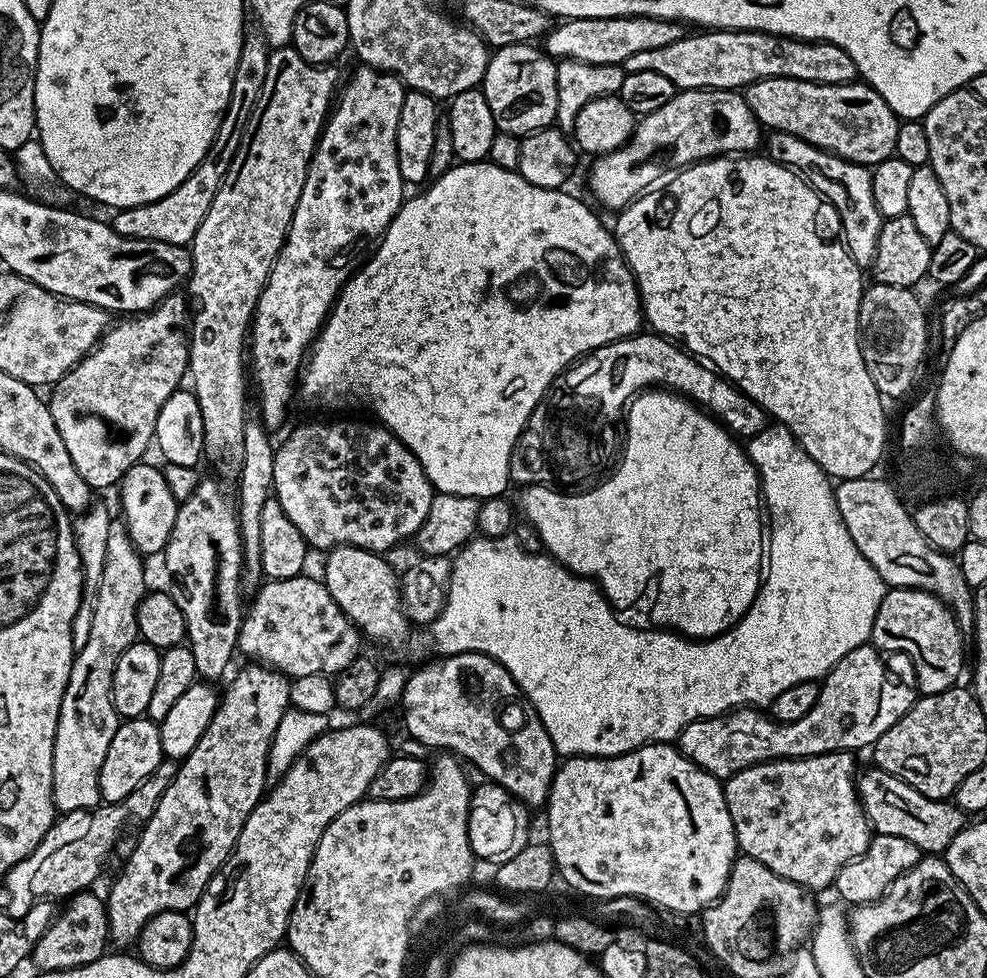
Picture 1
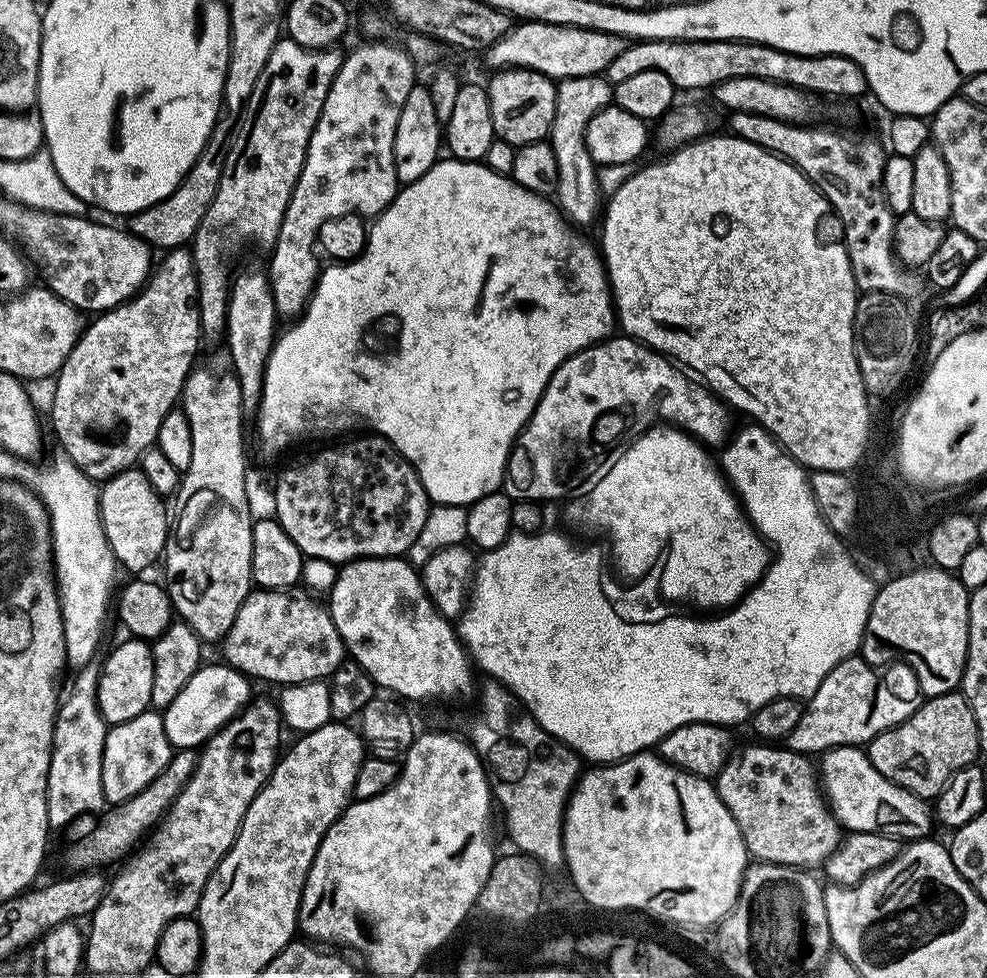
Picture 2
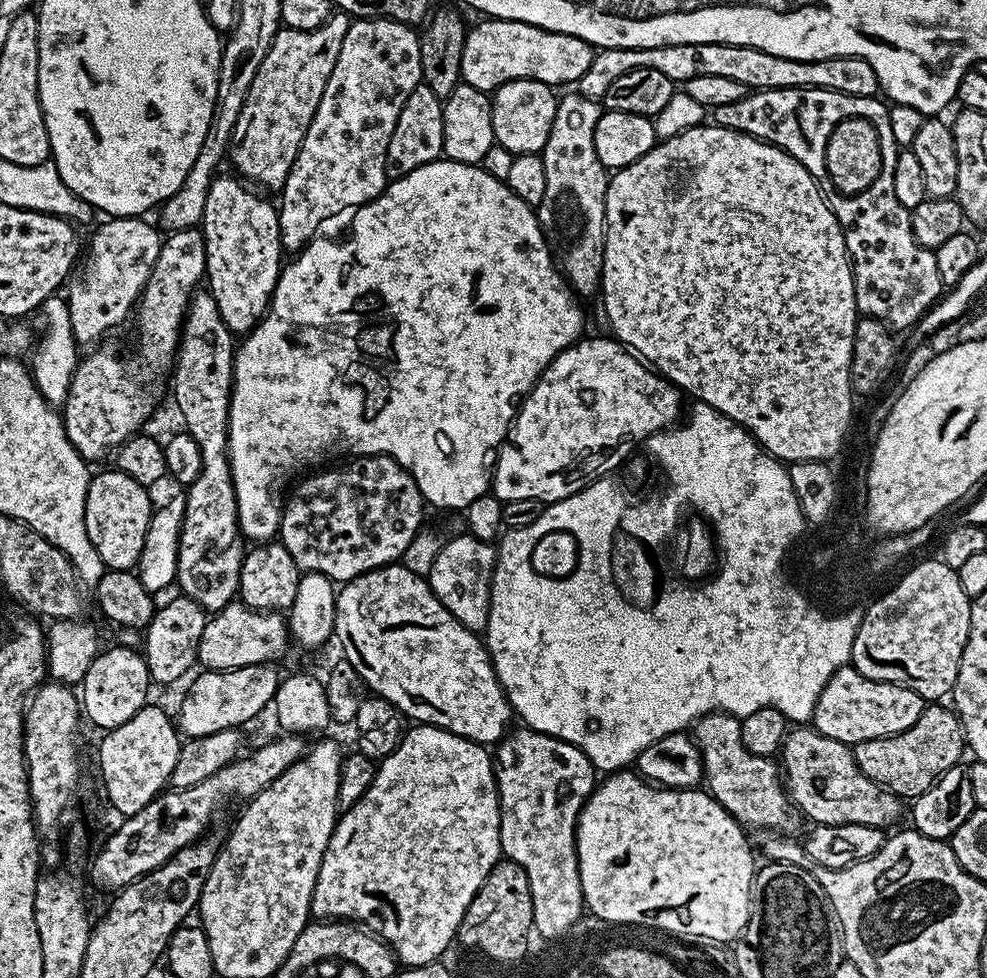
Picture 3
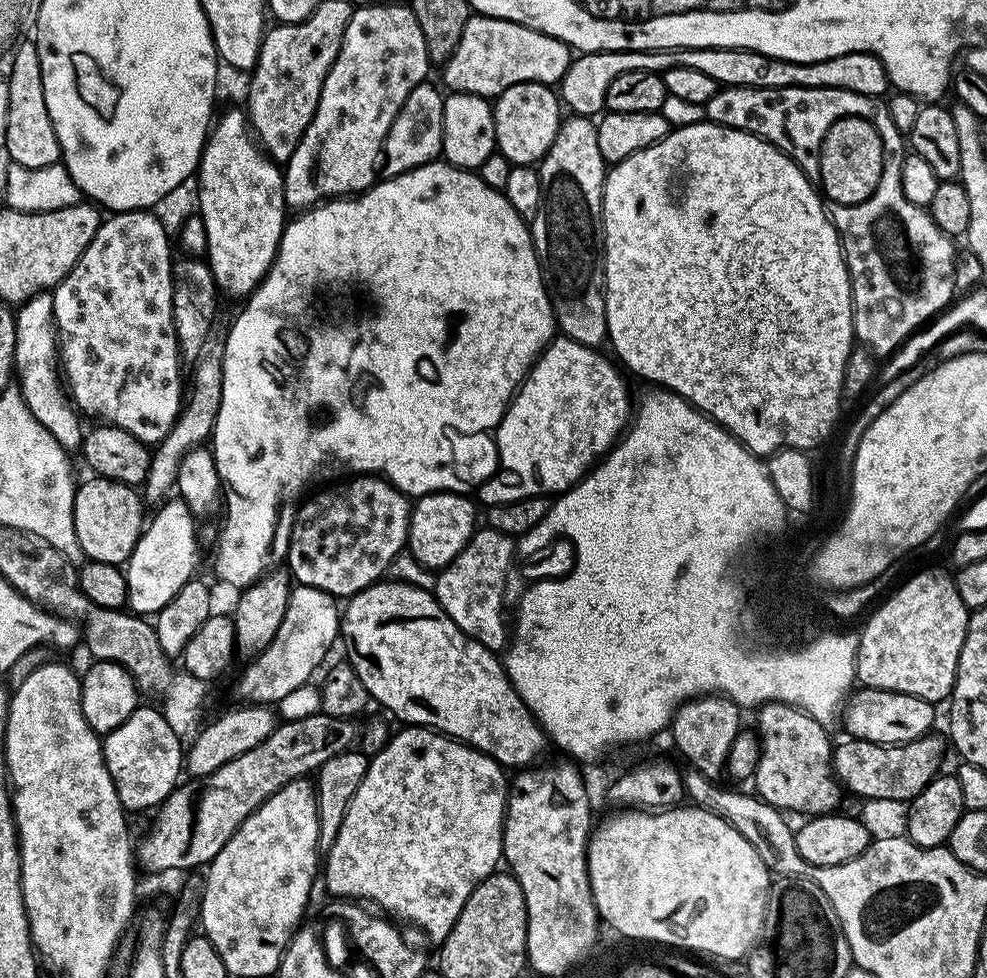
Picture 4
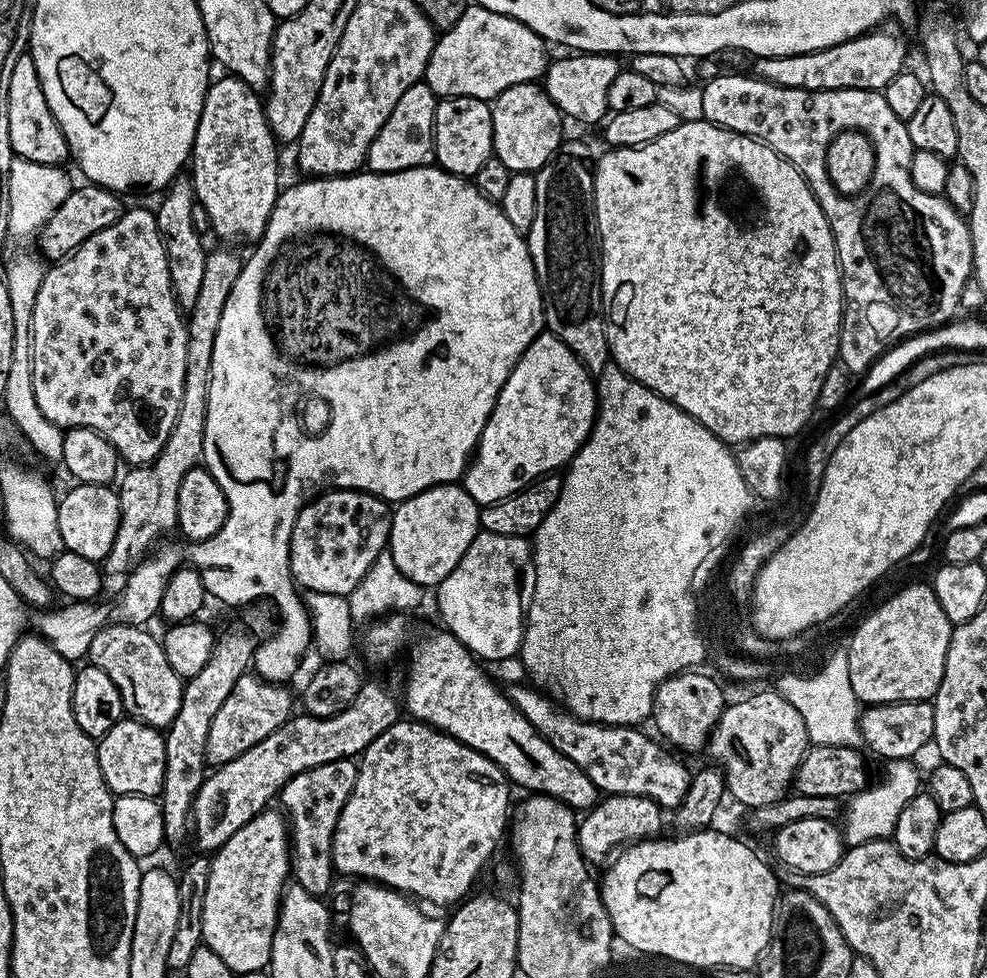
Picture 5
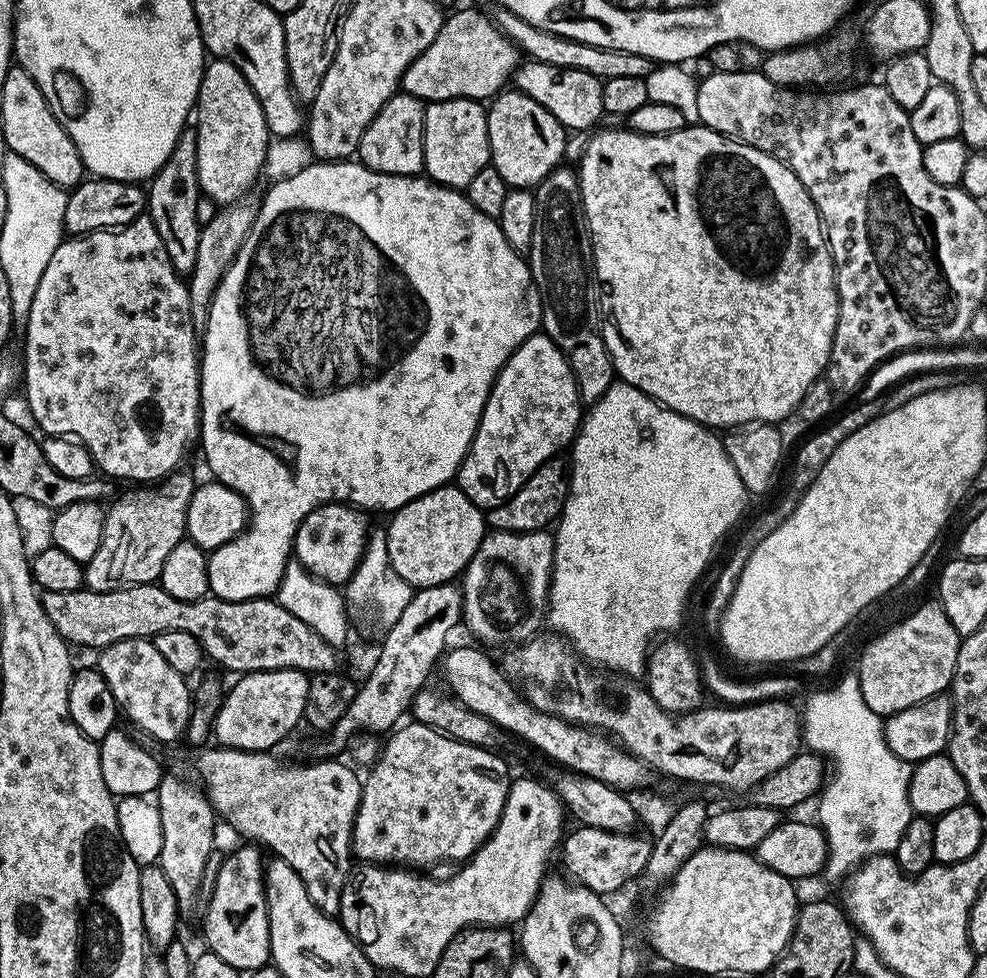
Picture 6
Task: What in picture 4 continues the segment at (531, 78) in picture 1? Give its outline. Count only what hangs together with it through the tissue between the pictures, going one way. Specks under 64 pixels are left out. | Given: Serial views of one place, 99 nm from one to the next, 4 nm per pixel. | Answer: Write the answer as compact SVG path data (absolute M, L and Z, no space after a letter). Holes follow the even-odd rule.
M515 84L507 88L501 96L495 97L492 113L499 155L505 156L509 164L513 166L532 166L544 159L544 155L550 150L558 134L562 119L562 101L549 85Z

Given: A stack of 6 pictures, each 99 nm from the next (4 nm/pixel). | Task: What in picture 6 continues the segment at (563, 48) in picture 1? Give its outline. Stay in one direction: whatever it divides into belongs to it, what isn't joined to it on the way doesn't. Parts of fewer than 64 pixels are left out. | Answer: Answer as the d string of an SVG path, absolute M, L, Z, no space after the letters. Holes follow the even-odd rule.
M464 8L461 12L449 15L445 19L442 30L438 30L438 38L430 42L422 54L405 70L402 81L403 91L418 97L425 102L434 100L479 100L487 101L505 91L504 84L513 79L514 73L521 63L522 53L516 43L508 36L504 36L495 19L491 15L483 16L476 8Z

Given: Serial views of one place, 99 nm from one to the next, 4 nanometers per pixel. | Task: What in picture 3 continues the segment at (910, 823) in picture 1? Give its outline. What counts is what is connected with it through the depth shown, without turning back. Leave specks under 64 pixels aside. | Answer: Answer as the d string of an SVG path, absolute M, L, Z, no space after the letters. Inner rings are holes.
M796 726L788 733L782 749L782 775L788 797L798 809L801 817L809 816L813 825L817 824L861 824L887 829L900 816L901 797L889 792L883 784L875 784L862 770L858 770L858 762L854 758L849 745L838 742L834 738L826 738L811 726Z

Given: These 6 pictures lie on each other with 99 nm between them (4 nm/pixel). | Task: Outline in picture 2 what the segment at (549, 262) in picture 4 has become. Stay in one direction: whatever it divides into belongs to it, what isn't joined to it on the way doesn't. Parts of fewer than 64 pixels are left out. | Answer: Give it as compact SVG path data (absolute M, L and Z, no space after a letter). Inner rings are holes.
M603 75L575 76L556 84L554 122L547 135L554 150L554 159L558 162L558 186L554 193L554 203L560 209L560 215L580 230L595 220L597 223L602 212L600 180L596 177L598 166L590 158L590 150L586 146L586 126L590 126L590 118L594 118L598 110L607 108L613 100L613 85Z

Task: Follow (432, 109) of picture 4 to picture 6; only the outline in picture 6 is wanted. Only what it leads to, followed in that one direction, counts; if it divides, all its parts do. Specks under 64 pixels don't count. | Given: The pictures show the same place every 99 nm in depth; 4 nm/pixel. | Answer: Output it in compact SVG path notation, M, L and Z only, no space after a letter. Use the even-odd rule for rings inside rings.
M397 91L378 110L374 122L366 126L358 149L359 163L371 172L391 176L418 176L424 172L424 110L425 101L409 92Z

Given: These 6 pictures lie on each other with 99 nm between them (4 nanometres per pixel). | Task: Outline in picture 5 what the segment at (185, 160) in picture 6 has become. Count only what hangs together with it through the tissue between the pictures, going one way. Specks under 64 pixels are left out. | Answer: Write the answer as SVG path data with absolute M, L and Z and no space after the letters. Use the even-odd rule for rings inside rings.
M177 178L168 185L160 205L155 205L158 234L162 238L162 246L166 250L166 262L170 262L170 282L174 286L174 294L181 309L190 310L198 299L202 287L202 277L206 271L208 252L202 241L202 234L195 228L193 209L197 199L192 185L187 179Z

